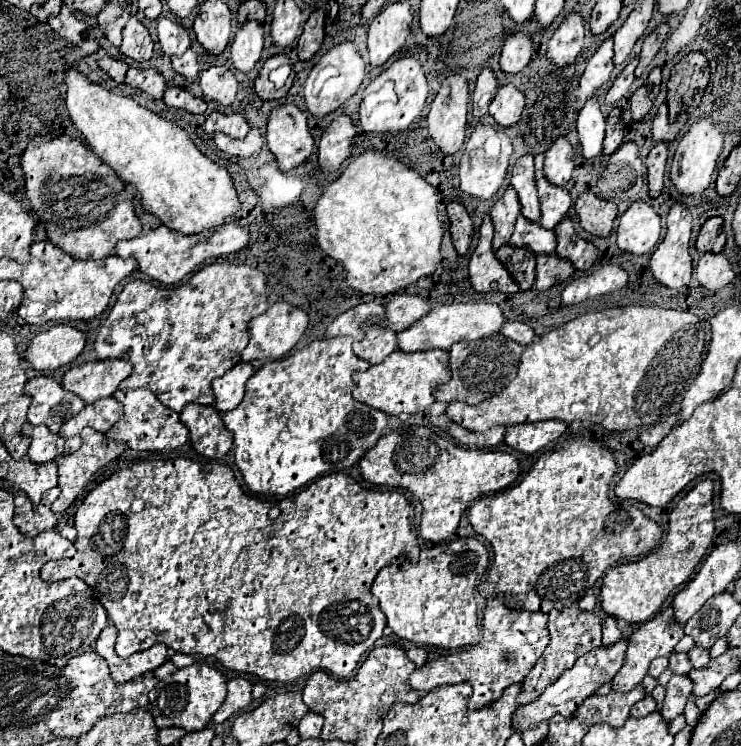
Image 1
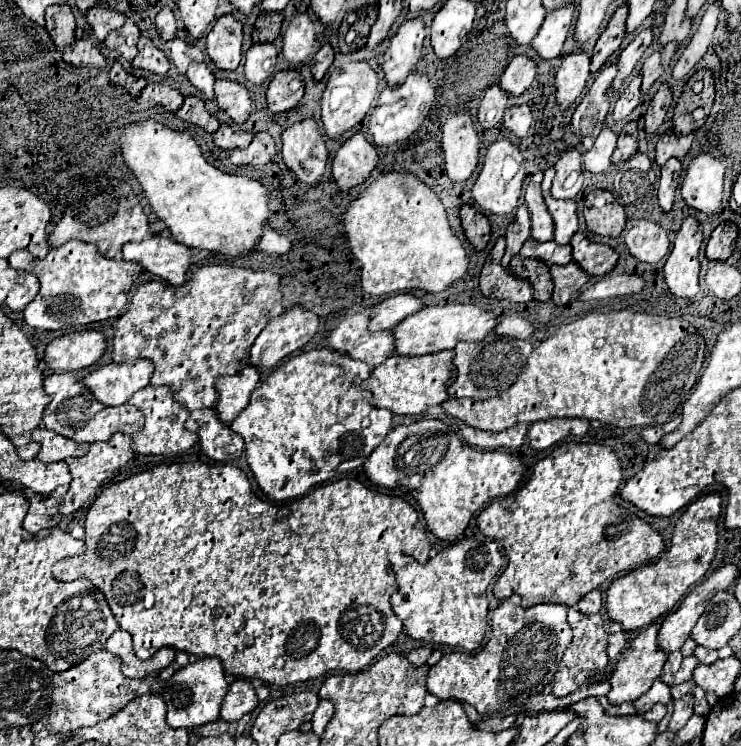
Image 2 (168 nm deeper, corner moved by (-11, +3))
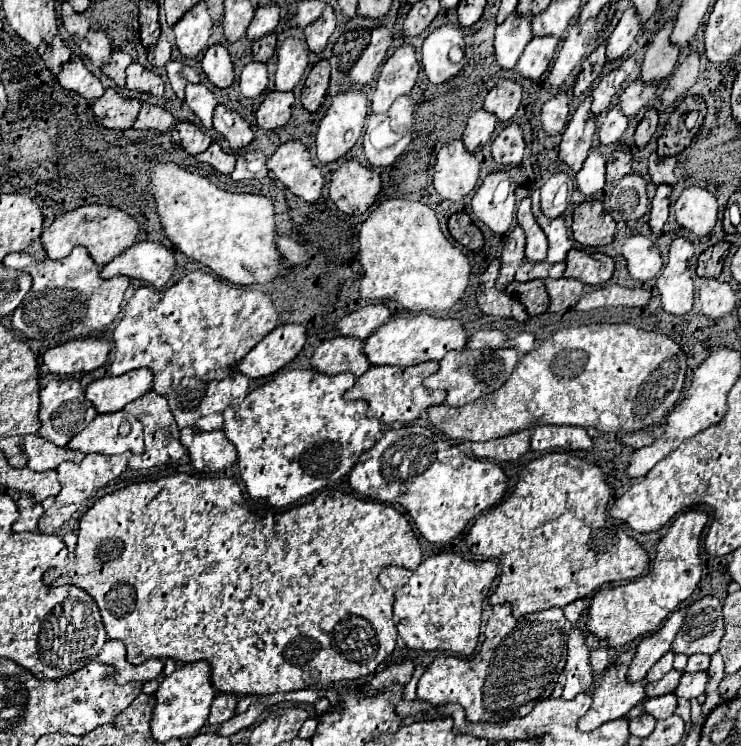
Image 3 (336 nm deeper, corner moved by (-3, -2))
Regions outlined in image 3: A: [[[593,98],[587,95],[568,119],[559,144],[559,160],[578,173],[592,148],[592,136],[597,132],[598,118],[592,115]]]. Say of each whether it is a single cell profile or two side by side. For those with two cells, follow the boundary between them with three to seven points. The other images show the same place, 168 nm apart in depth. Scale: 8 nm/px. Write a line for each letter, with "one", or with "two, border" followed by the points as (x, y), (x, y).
A: one

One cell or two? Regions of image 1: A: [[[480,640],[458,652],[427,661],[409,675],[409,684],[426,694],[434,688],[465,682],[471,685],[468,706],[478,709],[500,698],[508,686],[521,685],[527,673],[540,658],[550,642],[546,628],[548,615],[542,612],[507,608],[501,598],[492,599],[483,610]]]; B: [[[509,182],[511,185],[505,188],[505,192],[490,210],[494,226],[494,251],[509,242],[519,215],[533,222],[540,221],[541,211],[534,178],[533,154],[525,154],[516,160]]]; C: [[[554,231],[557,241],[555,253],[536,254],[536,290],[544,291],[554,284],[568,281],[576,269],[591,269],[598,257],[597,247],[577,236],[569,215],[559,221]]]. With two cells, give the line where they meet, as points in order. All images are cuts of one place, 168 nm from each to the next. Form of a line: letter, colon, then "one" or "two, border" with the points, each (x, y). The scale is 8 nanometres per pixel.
A: one
B: two, border (510, 186), (516, 192), (521, 214)
C: two, border (555, 253), (567, 259), (576, 268)

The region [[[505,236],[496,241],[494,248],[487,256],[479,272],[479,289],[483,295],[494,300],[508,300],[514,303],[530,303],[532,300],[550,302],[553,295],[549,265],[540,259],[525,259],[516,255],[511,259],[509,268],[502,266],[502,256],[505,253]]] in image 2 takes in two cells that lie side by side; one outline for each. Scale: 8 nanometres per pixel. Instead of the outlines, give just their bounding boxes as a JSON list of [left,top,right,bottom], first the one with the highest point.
[[479,236,533,303],[509,255,554,302]]

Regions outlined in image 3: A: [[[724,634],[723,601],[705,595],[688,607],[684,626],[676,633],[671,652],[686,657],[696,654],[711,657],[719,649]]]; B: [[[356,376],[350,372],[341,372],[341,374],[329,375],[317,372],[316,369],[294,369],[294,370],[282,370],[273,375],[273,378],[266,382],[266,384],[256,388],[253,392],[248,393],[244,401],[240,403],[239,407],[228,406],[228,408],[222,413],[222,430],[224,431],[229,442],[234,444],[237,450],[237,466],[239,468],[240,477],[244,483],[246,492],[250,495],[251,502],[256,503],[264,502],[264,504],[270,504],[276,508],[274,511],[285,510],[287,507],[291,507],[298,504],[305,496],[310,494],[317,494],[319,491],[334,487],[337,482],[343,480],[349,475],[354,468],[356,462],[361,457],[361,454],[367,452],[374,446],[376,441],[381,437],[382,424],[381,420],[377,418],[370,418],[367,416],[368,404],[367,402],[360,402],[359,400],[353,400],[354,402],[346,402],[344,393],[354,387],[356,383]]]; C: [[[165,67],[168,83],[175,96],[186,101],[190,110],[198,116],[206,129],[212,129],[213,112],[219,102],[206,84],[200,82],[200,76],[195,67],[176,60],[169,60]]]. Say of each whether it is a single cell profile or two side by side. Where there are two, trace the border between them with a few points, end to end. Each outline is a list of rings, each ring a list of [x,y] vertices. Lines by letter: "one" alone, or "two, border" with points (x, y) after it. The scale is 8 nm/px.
A: one
B: one
C: two, border (199, 82), (190, 82), (184, 88), (185, 99)

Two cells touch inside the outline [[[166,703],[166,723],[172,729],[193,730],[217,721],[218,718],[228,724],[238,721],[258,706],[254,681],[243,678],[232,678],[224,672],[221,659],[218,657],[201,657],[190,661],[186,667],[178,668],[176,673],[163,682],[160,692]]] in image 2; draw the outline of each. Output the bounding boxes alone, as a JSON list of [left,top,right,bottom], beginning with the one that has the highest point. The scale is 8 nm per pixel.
[[160,657,230,730],[219,678,258,724]]

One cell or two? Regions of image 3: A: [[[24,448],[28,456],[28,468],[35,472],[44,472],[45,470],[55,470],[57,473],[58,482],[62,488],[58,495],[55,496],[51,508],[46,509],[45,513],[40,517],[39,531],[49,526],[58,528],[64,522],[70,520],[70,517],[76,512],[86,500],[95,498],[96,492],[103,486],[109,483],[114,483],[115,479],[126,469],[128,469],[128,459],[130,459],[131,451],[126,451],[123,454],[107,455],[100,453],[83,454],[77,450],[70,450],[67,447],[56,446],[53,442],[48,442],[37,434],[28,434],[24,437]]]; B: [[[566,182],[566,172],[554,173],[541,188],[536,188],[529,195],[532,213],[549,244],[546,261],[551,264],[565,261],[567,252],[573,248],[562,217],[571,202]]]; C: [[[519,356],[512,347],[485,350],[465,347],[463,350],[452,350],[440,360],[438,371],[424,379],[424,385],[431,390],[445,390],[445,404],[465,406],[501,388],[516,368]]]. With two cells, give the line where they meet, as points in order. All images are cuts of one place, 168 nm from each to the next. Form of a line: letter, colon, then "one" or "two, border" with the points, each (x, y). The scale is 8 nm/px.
A: two, border (84, 454), (78, 462), (62, 461), (54, 469)
B: two, border (539, 188), (540, 209), (548, 216), (561, 216)
C: one

